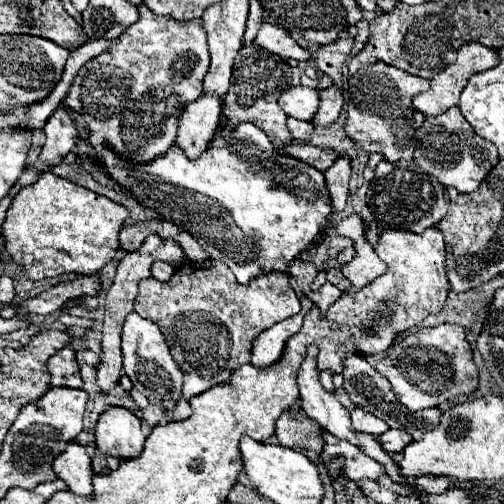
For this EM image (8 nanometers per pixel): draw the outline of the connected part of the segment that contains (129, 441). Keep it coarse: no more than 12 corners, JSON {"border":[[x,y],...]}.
{"border":[[109,406],[95,426],[97,448],[139,456],[145,436],[133,410]]}

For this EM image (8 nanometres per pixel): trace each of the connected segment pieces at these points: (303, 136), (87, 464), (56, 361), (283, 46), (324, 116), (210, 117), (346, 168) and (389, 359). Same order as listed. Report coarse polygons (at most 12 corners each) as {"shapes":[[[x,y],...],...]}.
{"shapes":[[[287,118],[293,138],[307,142],[313,134],[309,122]],[[69,442],[53,472],[79,494],[93,490],[91,456]],[[75,350],[47,360],[51,386],[83,386]],[[261,24],[253,44],[281,58],[311,60],[283,28]],[[341,88],[319,90],[311,124],[331,126],[343,106]],[[201,94],[179,120],[177,144],[197,158],[223,114],[219,94]],[[341,156],[325,170],[333,212],[347,202],[351,164]],[[465,330],[405,336],[375,368],[411,412],[475,390]]]}

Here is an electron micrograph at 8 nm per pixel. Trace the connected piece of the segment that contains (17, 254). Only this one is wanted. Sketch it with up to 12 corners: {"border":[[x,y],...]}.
{"border":[[43,172],[1,228],[37,282],[95,274],[129,210]]}

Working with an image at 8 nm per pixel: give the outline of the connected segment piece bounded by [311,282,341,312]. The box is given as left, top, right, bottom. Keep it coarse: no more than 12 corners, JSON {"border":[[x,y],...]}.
{"border":[[323,284],[311,300],[327,312],[341,296],[333,284]]}

